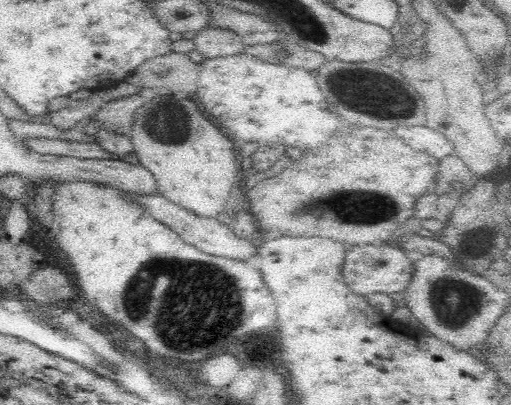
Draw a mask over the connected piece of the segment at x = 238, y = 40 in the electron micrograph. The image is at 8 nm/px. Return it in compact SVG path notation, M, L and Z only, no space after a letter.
M206 27L192 38L196 51L205 58L224 57L240 53L245 48L242 38L234 31L221 27Z

